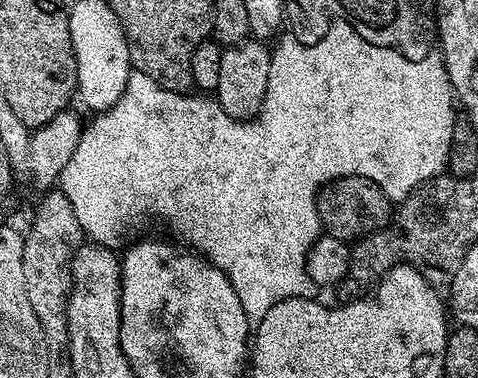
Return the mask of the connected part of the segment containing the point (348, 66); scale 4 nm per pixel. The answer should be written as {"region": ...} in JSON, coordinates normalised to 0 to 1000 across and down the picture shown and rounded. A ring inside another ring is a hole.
{"region":[[[724,53],[699,56],[674,103],[680,119],[667,114],[667,124],[649,124],[617,101],[617,114],[623,119],[609,124],[609,93],[596,93],[577,111],[579,124],[569,127],[550,272],[536,310],[519,315],[521,341],[538,341],[538,352],[513,352],[513,362],[521,362],[513,384],[521,384],[521,405],[529,405],[529,415],[513,415],[513,384],[487,384],[487,352],[479,352],[479,331],[490,331],[496,317],[475,304],[475,294],[467,294],[467,283],[444,254],[414,251],[404,241],[391,246],[368,246],[354,235],[341,241],[337,225],[324,220],[324,209],[285,188],[272,190],[264,228],[257,230],[257,251],[249,251],[249,262],[230,288],[205,296],[197,307],[203,312],[188,331],[184,323],[176,333],[169,381],[157,389],[157,410],[140,421],[140,442],[132,442],[123,471],[123,503],[155,550],[157,574],[165,579],[176,624],[188,640],[228,653],[238,646],[234,638],[243,627],[259,622],[270,585],[287,585],[293,574],[339,574],[354,593],[356,611],[364,616],[360,624],[372,640],[410,664],[431,690],[439,690],[452,712],[475,728],[483,759],[492,759],[492,780],[500,780],[500,802],[508,807],[508,823],[523,854],[546,852],[550,833],[559,833],[559,823],[567,823],[567,812],[575,812],[575,802],[592,791],[655,786],[659,757],[638,712],[638,688],[646,672],[646,656],[676,616],[672,582],[663,566],[663,511],[674,489],[686,479],[703,479],[707,468],[764,468],[785,481],[810,513],[854,516],[874,500],[885,481],[933,455],[952,317],[952,299],[948,299],[952,249],[921,138],[908,135],[895,140],[891,151],[870,156],[841,156],[820,130],[768,114],[768,103],[751,93],[747,74]],[[462,352],[471,352],[471,373],[454,384],[454,362],[462,362]],[[496,394],[504,394],[504,426],[487,415]]]}

